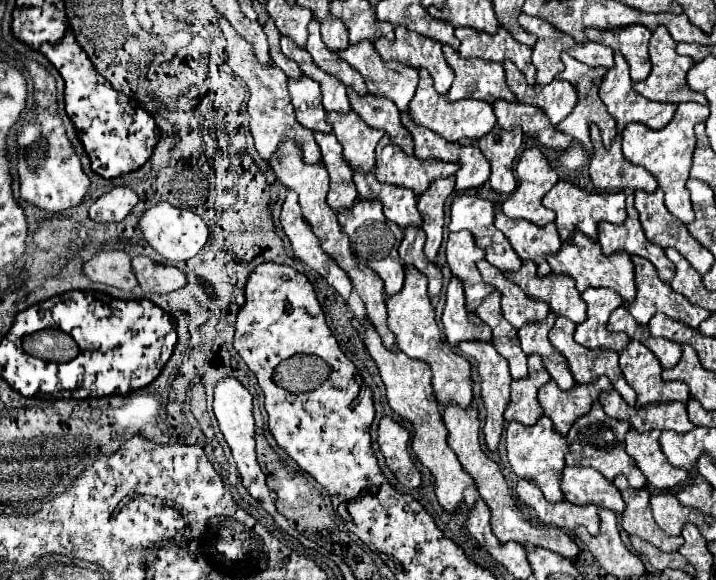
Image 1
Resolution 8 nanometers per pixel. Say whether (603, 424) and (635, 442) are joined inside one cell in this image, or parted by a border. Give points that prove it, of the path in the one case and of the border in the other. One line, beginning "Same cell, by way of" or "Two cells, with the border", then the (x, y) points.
Two cells, with the border (631, 427), (625, 435), (625, 449), (628, 456), (636, 462), (636, 466), (646, 477), (646, 486)

